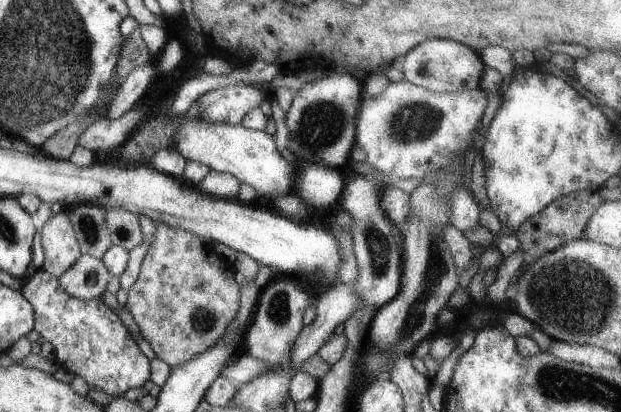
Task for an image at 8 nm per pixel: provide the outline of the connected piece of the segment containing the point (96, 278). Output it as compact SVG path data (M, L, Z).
M82 256L58 278L60 286L70 295L84 300L101 298L111 274L102 259Z

